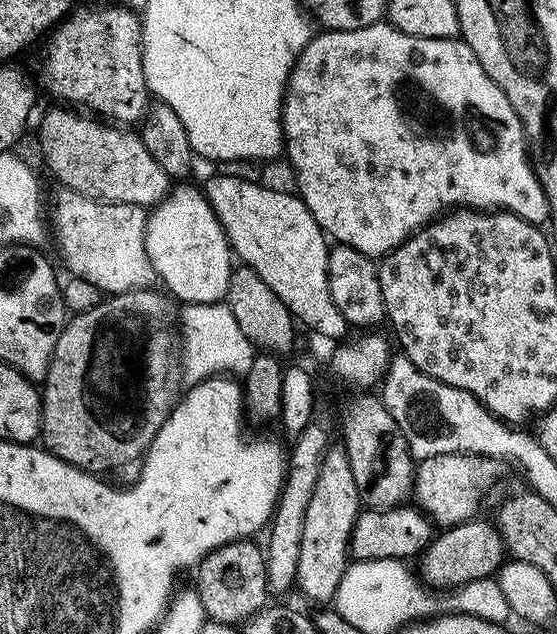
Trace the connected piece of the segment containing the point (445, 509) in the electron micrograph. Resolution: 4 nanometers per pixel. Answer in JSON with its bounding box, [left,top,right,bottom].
[412,453,498,527]

